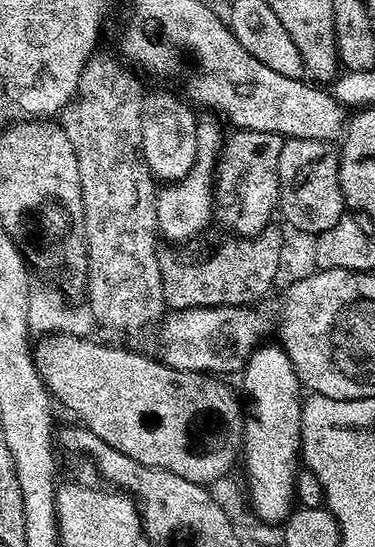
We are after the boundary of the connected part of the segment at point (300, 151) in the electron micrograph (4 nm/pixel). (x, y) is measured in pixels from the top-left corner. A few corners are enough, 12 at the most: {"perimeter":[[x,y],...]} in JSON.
{"perimeter":[[285,139],[279,215],[319,234],[345,215],[335,143]]}

